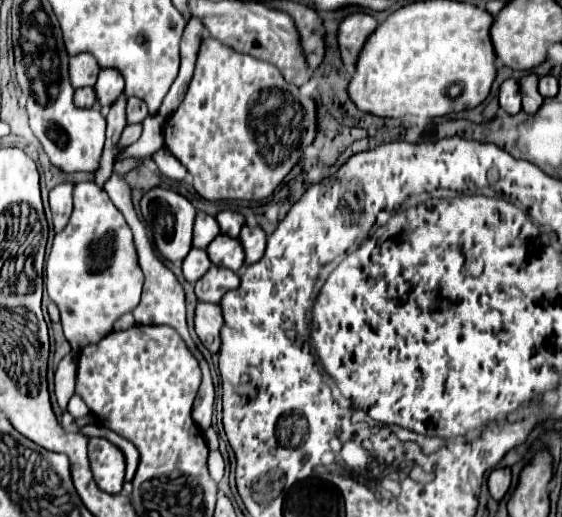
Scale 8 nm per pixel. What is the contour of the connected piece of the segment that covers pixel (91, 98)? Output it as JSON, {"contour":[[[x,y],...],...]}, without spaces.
{"contour":[[[83,87],[83,89],[77,89],[75,91],[75,97],[73,97],[75,105],[77,107],[93,107],[95,105],[95,91],[93,87]]]}

